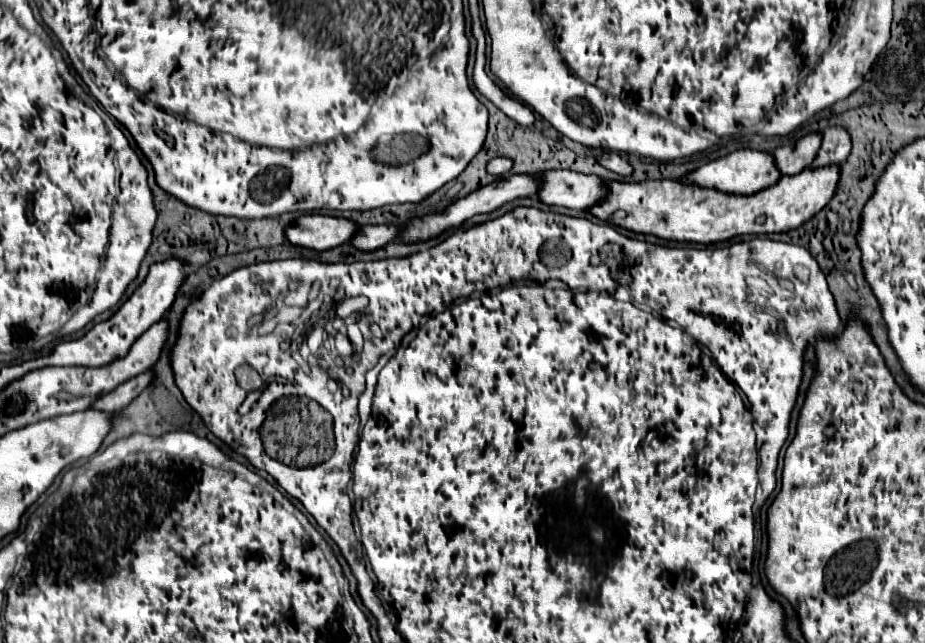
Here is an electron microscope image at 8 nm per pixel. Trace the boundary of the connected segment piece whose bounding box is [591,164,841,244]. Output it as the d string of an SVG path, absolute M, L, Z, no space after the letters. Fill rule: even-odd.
M837 164L807 168L793 176L781 176L777 184L749 196L725 194L697 184L683 184L679 180L645 180L633 184L607 182L609 200L591 208L591 214L611 226L653 234L663 240L715 244L741 234L771 234L799 228L835 196L839 176L841 168Z

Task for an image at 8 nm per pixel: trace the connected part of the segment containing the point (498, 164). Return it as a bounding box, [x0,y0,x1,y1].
[487,156,513,176]

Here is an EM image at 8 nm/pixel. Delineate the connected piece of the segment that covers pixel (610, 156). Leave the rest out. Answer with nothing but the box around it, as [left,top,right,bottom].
[599,152,633,176]

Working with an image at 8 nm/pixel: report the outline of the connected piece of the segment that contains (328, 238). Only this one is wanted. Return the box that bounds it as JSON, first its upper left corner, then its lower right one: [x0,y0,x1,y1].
[287,214,359,250]

